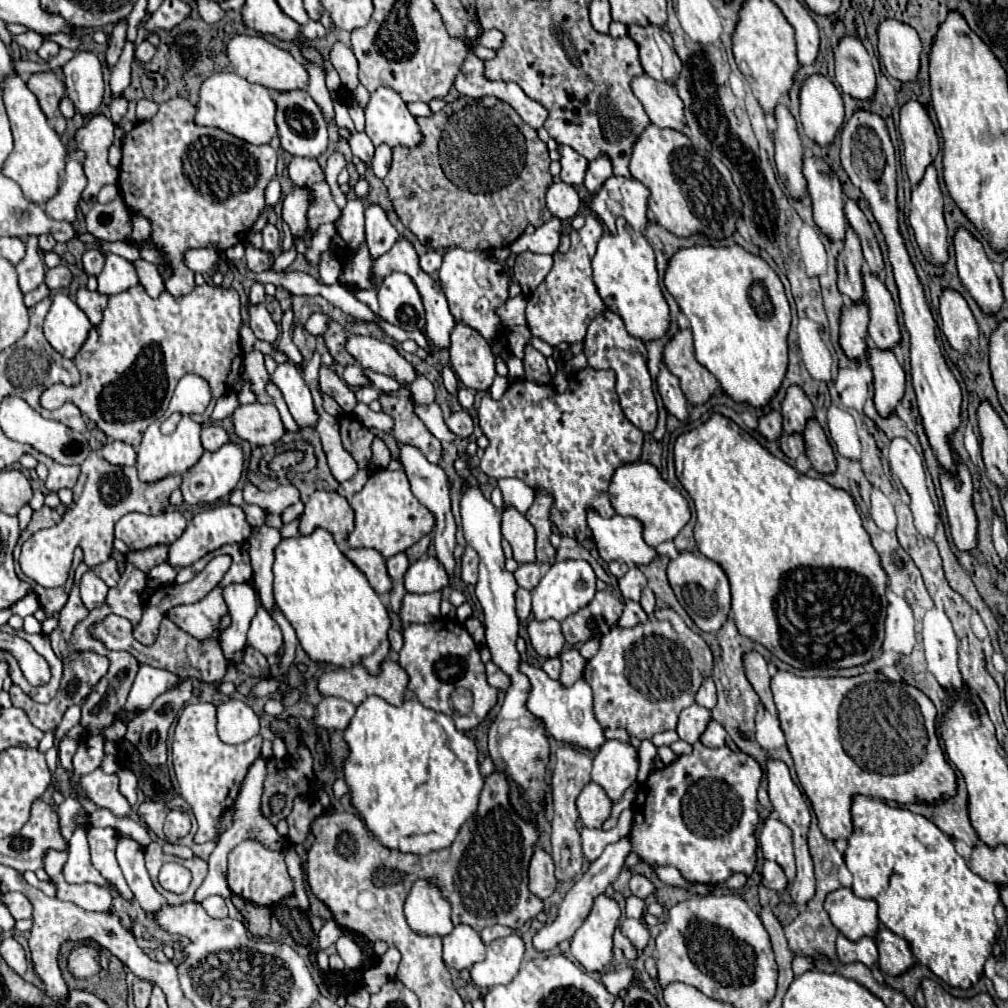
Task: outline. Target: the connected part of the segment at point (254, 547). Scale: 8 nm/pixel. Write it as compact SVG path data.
M260 526L256 528L248 542L250 542L250 558L252 558L252 568L254 568L254 578L252 582L260 590L260 600L262 606L270 612L274 606L272 598L272 564L274 564L274 548L280 544L280 532L270 526Z

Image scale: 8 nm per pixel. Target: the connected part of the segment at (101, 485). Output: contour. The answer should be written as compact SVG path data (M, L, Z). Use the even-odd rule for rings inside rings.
M90 452L90 456L80 466L80 476L76 482L80 484L80 492L78 496L74 496L74 502L66 508L62 522L58 526L36 532L24 542L20 556L22 572L44 588L64 586L76 548L84 550L88 566L98 566L106 562L114 550L116 522L130 512L162 514L170 506L168 498L172 490L180 486L180 482L180 476L172 476L160 482L146 484L140 482L134 466L112 466L98 452Z

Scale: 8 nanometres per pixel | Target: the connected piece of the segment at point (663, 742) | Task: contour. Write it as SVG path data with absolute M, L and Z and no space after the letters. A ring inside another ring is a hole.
M668 730L654 735L652 738L652 742L656 747L670 746L678 739L679 736L675 730Z

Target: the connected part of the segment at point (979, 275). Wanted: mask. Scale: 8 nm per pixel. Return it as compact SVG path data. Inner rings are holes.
M958 226L954 232L954 252L964 288L982 310L996 312L1002 306L1004 296L1000 280L982 248L982 242L968 228Z

